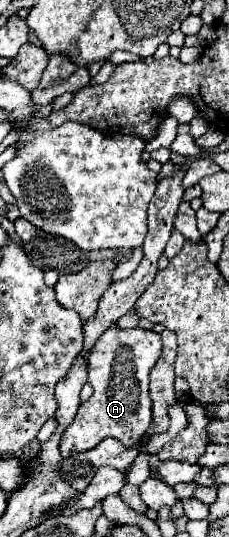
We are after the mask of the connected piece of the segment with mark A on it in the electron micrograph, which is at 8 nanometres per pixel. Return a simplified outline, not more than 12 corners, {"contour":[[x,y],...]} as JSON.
{"contour":[[111,327],[89,353],[93,395],[65,457],[151,425],[155,331]]}

